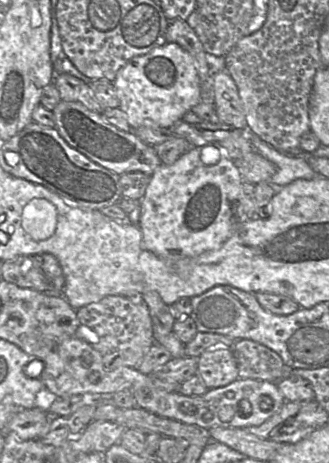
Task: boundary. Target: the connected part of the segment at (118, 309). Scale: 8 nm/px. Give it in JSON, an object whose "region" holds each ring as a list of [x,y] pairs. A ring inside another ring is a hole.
{"region":[[[105,296],[98,302],[90,303],[78,309],[77,318],[80,323],[77,337],[89,343],[94,349],[100,352],[104,366],[109,370],[118,367],[131,367],[138,370],[138,365],[144,355],[155,343],[149,308],[142,297]]]}

